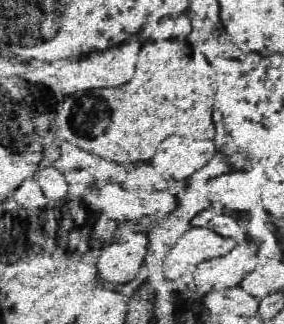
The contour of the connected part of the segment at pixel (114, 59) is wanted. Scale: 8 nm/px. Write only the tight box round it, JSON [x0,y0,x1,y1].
[58,40,142,92]

